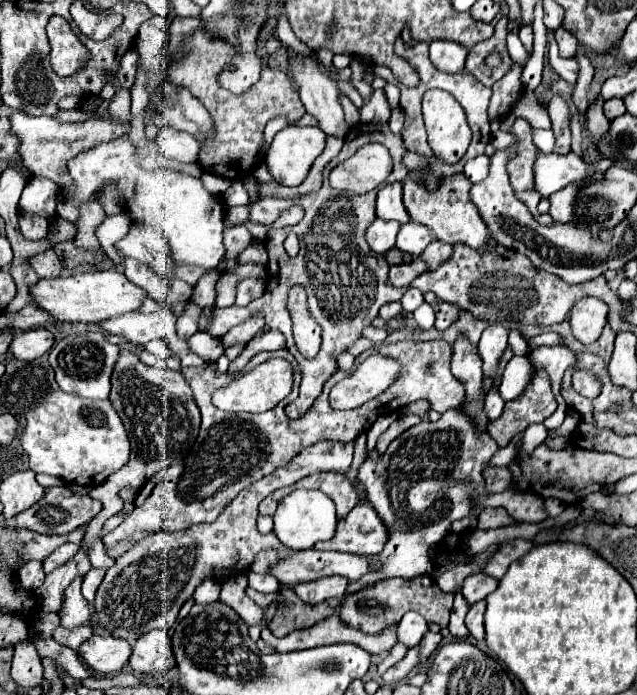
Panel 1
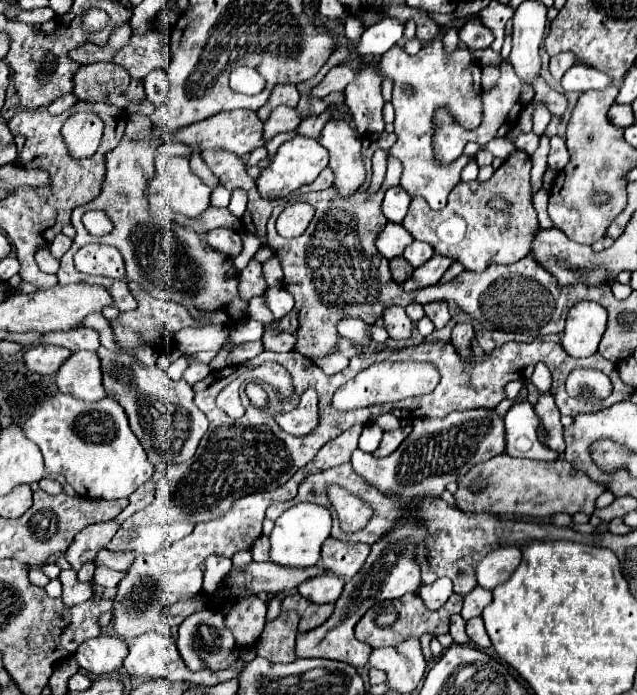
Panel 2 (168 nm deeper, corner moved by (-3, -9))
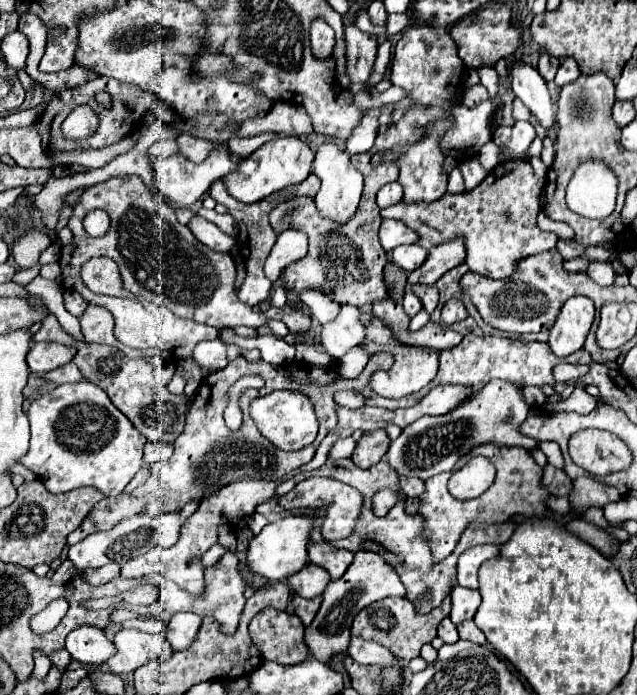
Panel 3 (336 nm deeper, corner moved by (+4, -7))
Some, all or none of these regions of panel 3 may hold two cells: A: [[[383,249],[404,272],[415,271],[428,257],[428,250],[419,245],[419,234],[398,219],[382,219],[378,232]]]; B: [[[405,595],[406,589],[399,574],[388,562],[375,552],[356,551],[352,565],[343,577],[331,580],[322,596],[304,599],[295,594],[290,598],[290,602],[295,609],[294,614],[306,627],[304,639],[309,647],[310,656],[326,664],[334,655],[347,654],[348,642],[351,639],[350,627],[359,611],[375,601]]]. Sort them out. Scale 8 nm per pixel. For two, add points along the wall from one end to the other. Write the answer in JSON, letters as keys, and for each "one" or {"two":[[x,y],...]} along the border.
{"A":{"two":[[417,243],[398,244],[389,254]]},"B":{"two":[[322,596],[319,608],[306,628]]}}

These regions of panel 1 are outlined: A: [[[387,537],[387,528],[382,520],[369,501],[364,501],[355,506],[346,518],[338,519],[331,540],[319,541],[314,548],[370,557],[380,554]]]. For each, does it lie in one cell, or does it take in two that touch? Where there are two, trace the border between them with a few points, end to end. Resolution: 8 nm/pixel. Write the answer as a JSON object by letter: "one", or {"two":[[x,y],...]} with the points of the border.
{"A":"one"}

